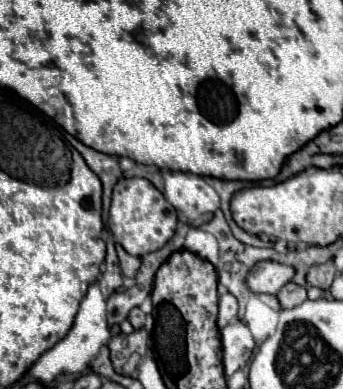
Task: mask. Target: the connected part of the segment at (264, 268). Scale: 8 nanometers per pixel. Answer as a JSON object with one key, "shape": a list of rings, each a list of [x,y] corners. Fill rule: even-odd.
{"shape":[[[260,261],[248,275],[248,287],[254,293],[278,293],[296,275],[296,269],[278,261]]]}

